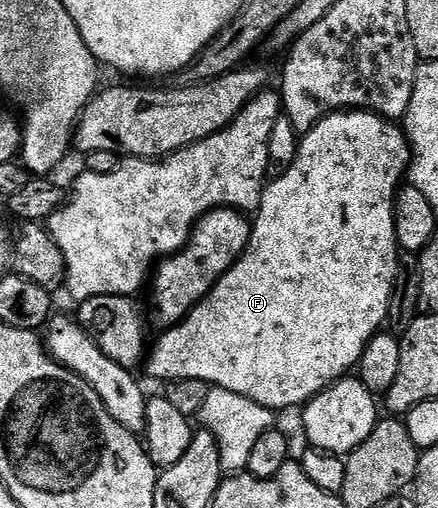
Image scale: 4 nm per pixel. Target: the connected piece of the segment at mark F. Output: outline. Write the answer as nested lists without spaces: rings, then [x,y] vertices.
[[[345,109],[327,115],[314,129],[302,136],[300,148],[294,161],[283,173],[265,186],[260,205],[251,220],[252,232],[250,241],[242,253],[242,257],[212,286],[212,291],[175,327],[167,328],[156,344],[151,344],[146,355],[146,368],[152,379],[197,379],[206,381],[212,387],[230,389],[230,393],[238,393],[242,397],[250,397],[263,407],[269,407],[273,413],[280,413],[287,407],[303,408],[315,395],[322,393],[331,383],[345,378],[348,371],[359,364],[366,345],[385,326],[390,305],[390,293],[396,276],[396,226],[394,225],[394,205],[396,193],[405,182],[408,164],[412,161],[412,148],[408,145],[408,137],[404,134],[399,122],[383,119],[372,111]]]

